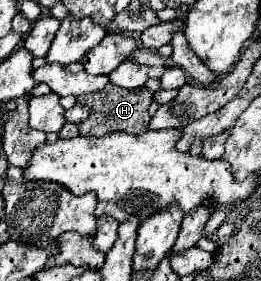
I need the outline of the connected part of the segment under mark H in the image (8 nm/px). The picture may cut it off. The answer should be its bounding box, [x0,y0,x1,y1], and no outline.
[78,84,152,136]

